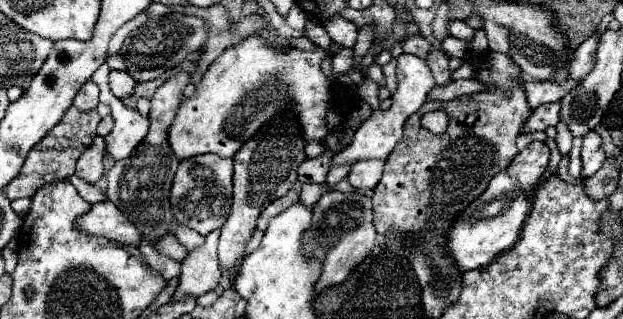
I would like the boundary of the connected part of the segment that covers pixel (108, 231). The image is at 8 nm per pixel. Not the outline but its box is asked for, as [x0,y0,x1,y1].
[76,199,140,245]

